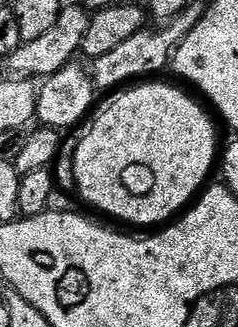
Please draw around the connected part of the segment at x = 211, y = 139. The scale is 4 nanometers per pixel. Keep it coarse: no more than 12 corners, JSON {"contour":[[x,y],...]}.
{"contour":[[170,84],[120,93],[85,129],[74,183],[126,224],[165,225],[220,152]]}

